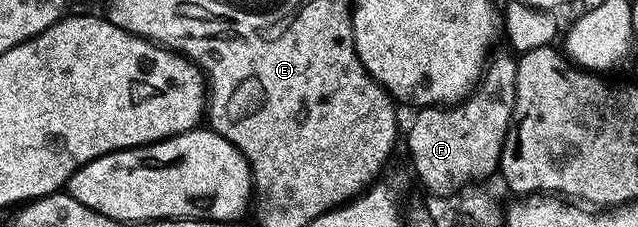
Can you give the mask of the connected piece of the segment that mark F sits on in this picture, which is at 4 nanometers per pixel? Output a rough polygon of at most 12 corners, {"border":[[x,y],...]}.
{"border":[[492,54],[463,102],[420,107],[407,149],[420,183],[452,198],[475,153],[499,165],[517,59]]}

